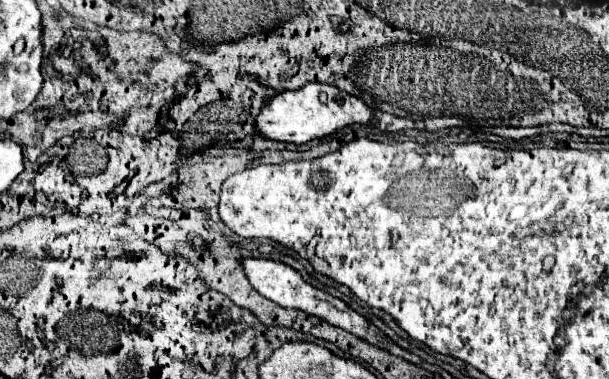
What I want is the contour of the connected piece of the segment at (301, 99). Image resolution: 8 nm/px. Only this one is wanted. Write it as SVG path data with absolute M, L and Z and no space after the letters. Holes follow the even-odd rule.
M306 83L304 87L300 87L296 91L280 91L274 97L266 99L260 115L254 121L256 121L254 123L256 133L260 137L302 145L302 143L308 143L310 139L330 135L340 127L346 127L352 123L366 123L368 119L366 119L364 101L360 101L332 85L324 87L324 83ZM324 91L326 91L326 99L320 97L320 95L324 95Z

